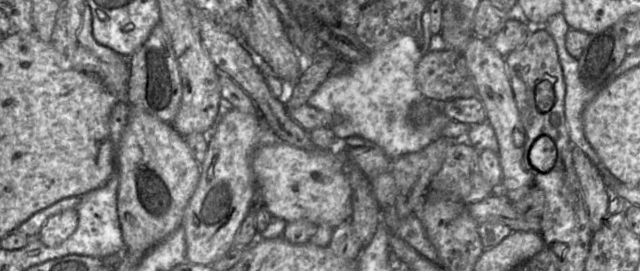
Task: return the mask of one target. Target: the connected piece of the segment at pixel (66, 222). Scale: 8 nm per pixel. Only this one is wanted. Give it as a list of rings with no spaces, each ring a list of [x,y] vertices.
[[[67,209],[50,216],[42,225],[38,238],[48,247],[57,247],[74,233],[77,224],[77,210]]]

